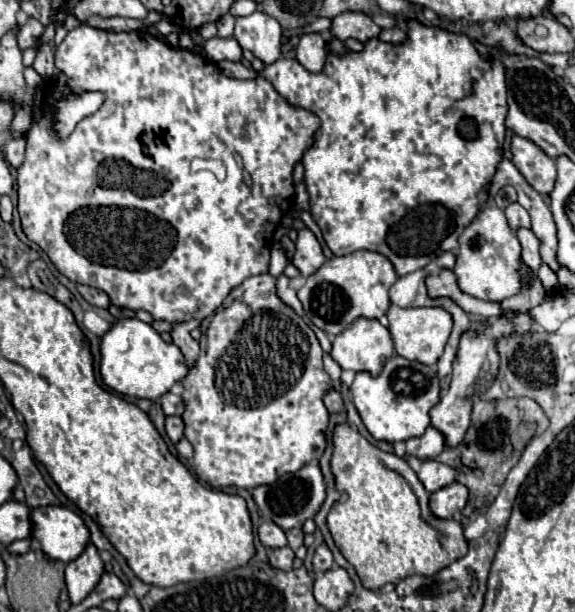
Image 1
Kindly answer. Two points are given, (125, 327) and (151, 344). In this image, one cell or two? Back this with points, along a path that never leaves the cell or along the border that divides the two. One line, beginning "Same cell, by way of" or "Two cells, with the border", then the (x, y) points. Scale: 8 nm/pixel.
Same cell, by way of (153, 341)

